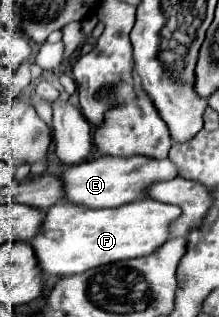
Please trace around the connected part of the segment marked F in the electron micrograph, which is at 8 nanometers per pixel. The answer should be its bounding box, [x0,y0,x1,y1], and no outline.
[29,198,179,276]

